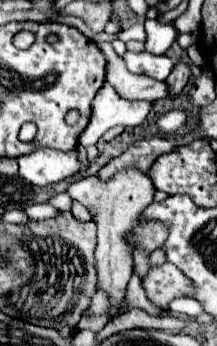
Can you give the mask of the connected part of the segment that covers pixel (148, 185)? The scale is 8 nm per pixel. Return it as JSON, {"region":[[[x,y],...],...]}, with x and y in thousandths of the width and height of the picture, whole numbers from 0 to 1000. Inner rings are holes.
{"region":[[[571,491],[535,503],[535,514],[516,514],[507,526],[461,526],[442,509],[396,509],[313,538],[323,572],[378,584],[415,607],[424,630],[442,630],[452,642],[452,711],[442,711],[452,827],[479,832],[516,861],[507,908],[525,908],[535,890],[562,879],[581,821],[608,798],[608,740],[590,734],[590,711],[571,711],[571,688],[553,688],[553,676],[571,676],[571,665],[590,665],[590,653],[608,653],[608,642],[645,630],[645,618],[700,584],[710,555],[719,543],[700,520],[682,520],[682,509],[645,503],[636,491]]]}

